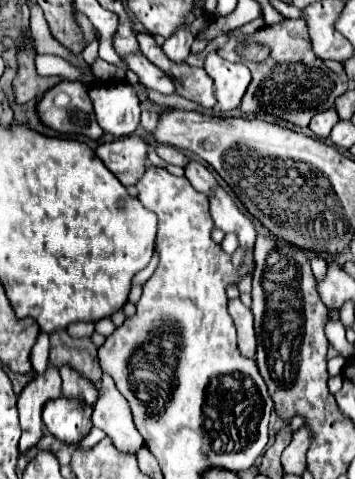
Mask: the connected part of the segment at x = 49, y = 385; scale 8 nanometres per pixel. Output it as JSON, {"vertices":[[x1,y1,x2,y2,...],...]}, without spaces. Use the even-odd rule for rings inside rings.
{"vertices":[[48,366,46,372,36,374,30,384,24,386,24,390,18,396,18,414,20,414,20,426,22,426,22,438,20,438,20,452,26,452,38,440,42,438,42,406,62,396,62,380,56,366]]}

